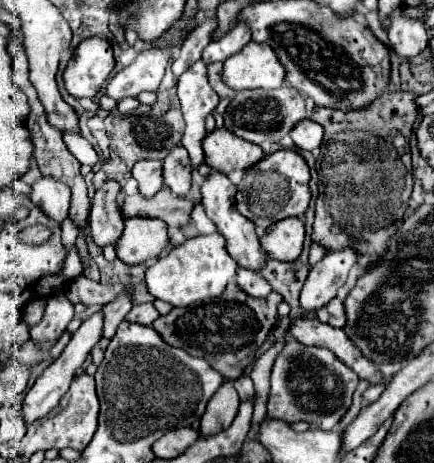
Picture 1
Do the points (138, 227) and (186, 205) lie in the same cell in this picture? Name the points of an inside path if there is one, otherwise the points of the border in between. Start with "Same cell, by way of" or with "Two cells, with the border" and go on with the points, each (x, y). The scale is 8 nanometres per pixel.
Two cells, with the border (125, 219), (135, 217), (155, 218), (163, 220), (163, 223), (166, 223), (167, 227), (169, 227)

